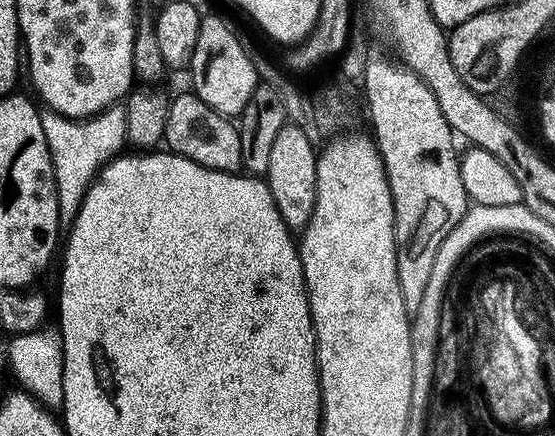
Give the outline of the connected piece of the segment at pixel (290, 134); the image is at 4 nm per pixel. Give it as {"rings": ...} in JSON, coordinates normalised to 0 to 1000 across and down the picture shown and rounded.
{"rings":[[[519,280],[501,300],[485,353],[485,381],[477,411],[499,463],[506,500],[526,528],[542,528],[564,491],[571,454],[571,339],[551,314],[550,298],[537,282]]]}

